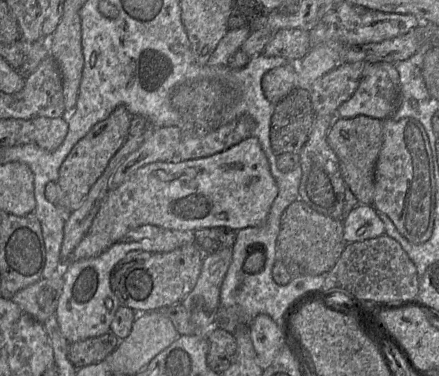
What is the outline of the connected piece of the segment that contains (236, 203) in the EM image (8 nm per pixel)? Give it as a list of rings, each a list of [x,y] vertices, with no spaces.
[[[250,136],[208,157],[179,162],[156,161],[135,171],[116,188],[111,188],[93,222],[72,251],[70,261],[96,257],[121,241],[130,230],[142,225],[163,229],[196,231],[227,227],[239,231],[265,223],[278,194],[268,159],[259,140]]]

